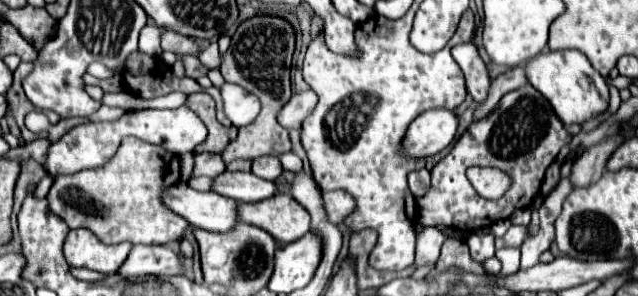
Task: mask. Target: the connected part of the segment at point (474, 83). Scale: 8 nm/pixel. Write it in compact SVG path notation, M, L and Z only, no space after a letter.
M462 43L452 47L452 57L460 65L464 77L466 77L466 89L474 97L476 103L484 101L490 87L488 69L476 49L474 43Z

